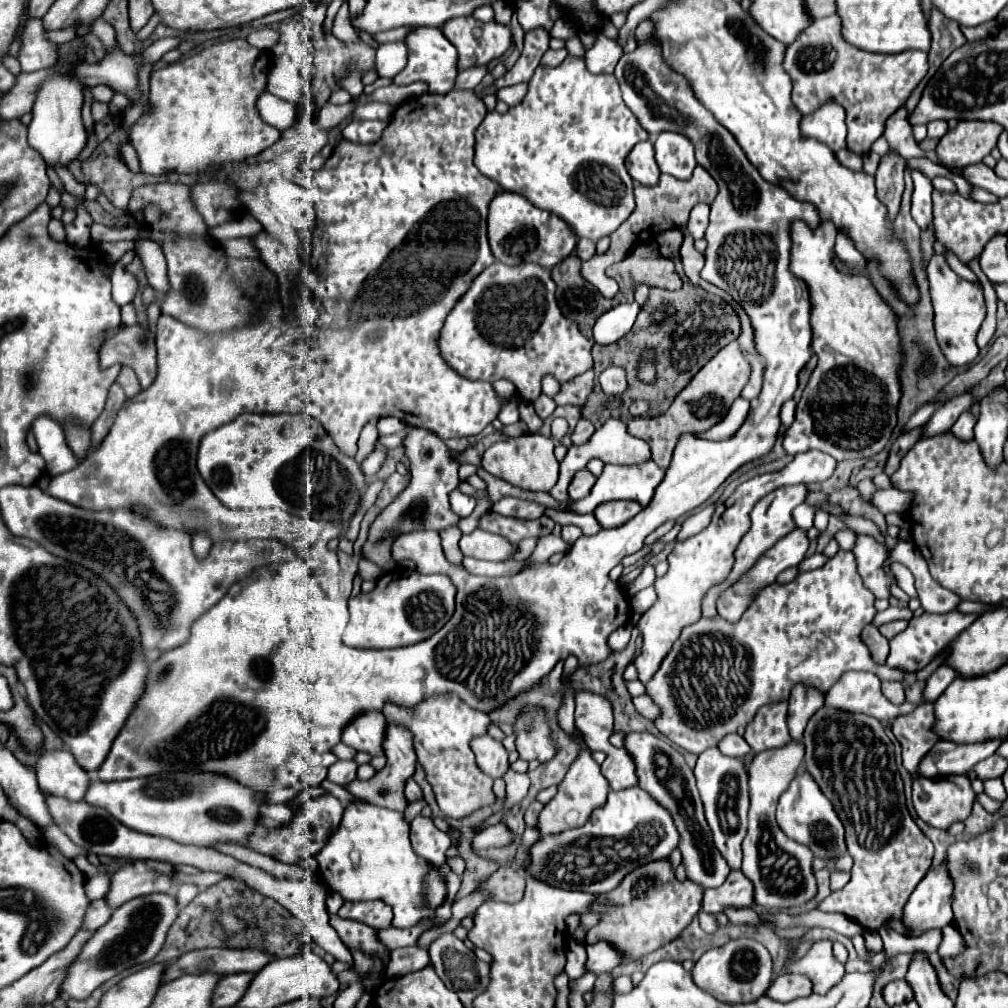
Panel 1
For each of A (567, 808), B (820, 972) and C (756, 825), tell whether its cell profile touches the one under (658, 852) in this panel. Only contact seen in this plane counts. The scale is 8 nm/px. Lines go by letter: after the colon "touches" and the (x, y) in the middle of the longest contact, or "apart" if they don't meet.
A: touches (582, 824)
B: apart
C: apart

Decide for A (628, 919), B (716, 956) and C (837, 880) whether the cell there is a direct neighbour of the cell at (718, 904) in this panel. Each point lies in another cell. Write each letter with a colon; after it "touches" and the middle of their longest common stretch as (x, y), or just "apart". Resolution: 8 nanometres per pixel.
A: touches (702, 899)
B: apart
C: apart

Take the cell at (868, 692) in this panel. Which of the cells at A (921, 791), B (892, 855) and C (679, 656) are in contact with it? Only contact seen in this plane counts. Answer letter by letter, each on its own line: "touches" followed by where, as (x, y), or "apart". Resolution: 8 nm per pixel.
A: apart
B: touches (856, 713)
C: touches (857, 671)

